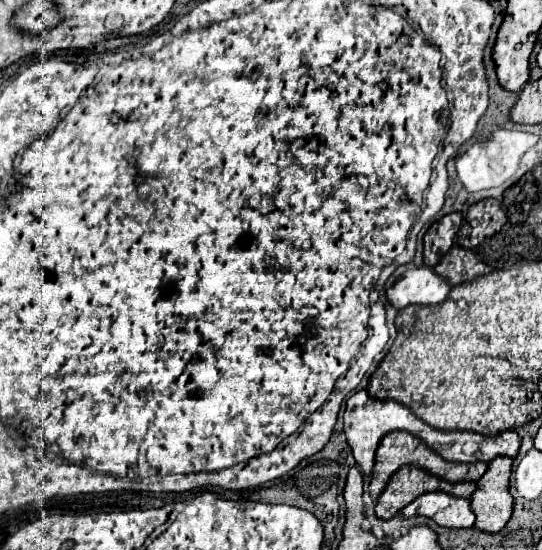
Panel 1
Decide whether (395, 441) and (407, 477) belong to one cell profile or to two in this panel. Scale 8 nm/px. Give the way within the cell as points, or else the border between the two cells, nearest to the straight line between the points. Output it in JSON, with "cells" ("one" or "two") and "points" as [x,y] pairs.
{"cells":"two","points":[[376,501],[378,501],[379,495],[386,489],[392,476],[407,465],[417,466],[432,474],[433,477],[441,478],[451,483],[476,483]]}

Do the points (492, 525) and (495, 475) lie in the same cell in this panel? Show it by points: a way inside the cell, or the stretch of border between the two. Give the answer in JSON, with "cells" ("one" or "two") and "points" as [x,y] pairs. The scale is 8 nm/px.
{"cells":"one","points":[[485,500]]}

